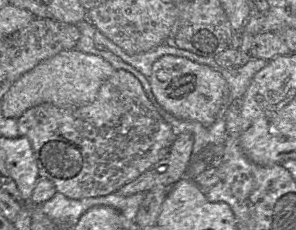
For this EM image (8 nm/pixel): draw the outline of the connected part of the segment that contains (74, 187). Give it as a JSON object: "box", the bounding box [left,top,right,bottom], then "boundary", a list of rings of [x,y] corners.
{"box":[17,70,177,200],"boundary":[[[124,70],[115,71],[103,83],[91,104],[63,108],[42,103],[28,109],[17,123],[19,137],[27,137],[31,142],[39,177],[50,180],[57,192],[75,200],[115,193],[159,162],[177,137],[146,95],[140,81]]]}

